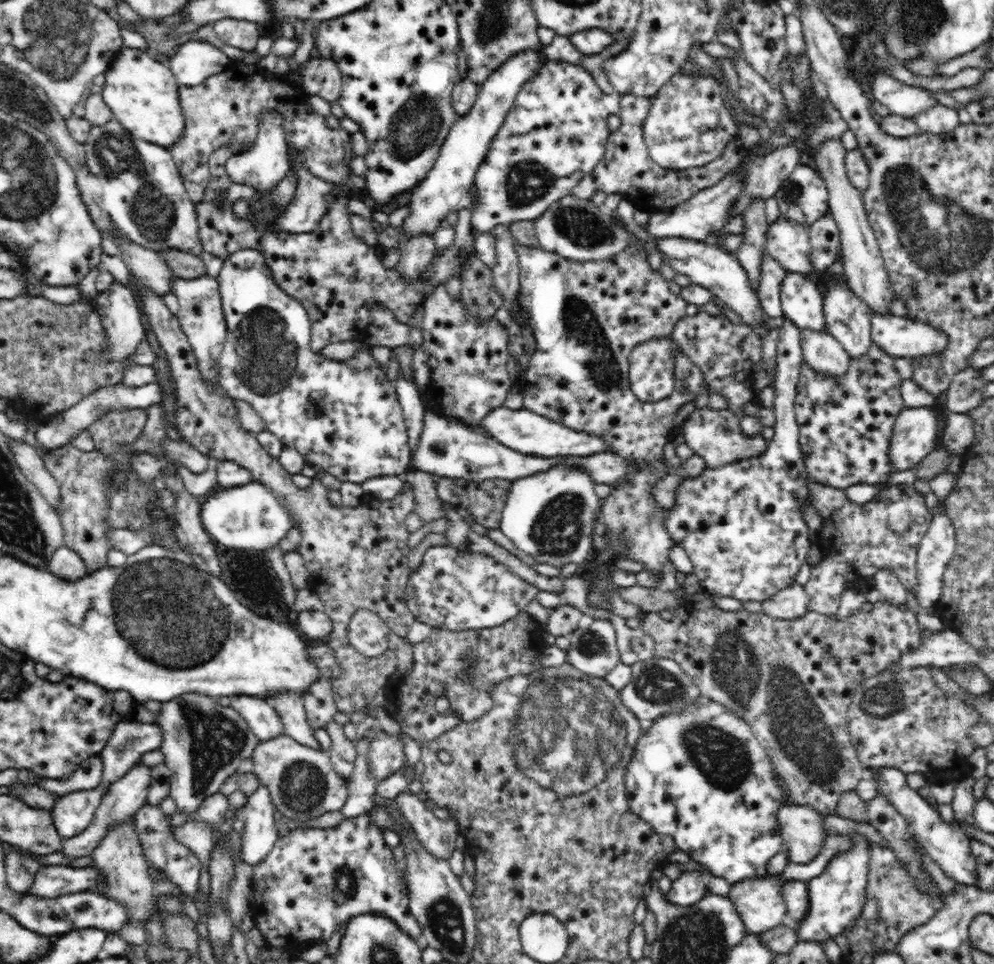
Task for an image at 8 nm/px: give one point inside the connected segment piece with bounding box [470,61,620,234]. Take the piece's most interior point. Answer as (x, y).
(555, 134)

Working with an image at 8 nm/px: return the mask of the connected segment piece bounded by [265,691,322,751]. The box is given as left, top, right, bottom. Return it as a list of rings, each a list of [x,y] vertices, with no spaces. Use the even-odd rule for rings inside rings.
[[[284,691],[276,696],[266,696],[265,699],[280,713],[284,725],[283,734],[314,750],[322,750],[320,742],[314,737],[315,728],[312,728],[306,716],[302,696]]]

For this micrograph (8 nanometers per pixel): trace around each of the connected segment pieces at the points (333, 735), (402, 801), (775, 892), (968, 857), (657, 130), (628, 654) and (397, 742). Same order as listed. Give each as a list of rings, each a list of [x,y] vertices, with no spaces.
[[[330,720],[326,724],[326,731],[330,733],[331,748],[328,754],[334,770],[345,780],[350,778],[357,758],[355,743],[346,738],[343,727]]]
[[[402,791],[394,799],[401,814],[411,824],[418,841],[422,843],[422,849],[448,861],[456,849],[456,836],[460,833],[454,817],[438,819],[415,792]]]
[[[764,875],[732,884],[729,893],[747,933],[760,935],[765,930],[788,922],[782,895],[785,882],[778,875]]]
[[[894,767],[878,768],[873,777],[877,792],[882,793],[890,801],[890,805],[904,816],[910,834],[920,842],[925,852],[939,864],[948,878],[959,884],[978,887],[976,863],[970,850],[969,838],[961,830],[952,829],[950,823],[942,821],[936,809],[917,790],[908,786],[905,776],[904,772]]]
[[[676,72],[666,80],[655,94],[652,106],[643,125],[644,140],[650,158],[665,169],[684,170],[690,167],[701,167],[723,155],[726,145],[732,137],[738,135],[737,126],[724,106],[720,85],[712,76],[686,76]]]
[[[612,615],[609,621],[616,631],[616,646],[622,663],[633,665],[655,658],[654,639],[644,627],[632,629],[626,625],[627,620],[616,615]]]
[[[378,726],[370,728],[365,736],[371,742],[368,764],[376,781],[380,782],[398,769],[402,769],[406,756],[401,737],[387,734]]]

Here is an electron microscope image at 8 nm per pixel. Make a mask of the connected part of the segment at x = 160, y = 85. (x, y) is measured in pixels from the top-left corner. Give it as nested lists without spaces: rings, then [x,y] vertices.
[[[123,47],[104,75],[105,84],[101,92],[102,98],[110,107],[113,119],[130,135],[164,148],[174,146],[178,142],[178,138],[184,135],[185,117],[180,106],[179,84],[167,64],[158,62],[154,55],[144,49],[132,50],[132,48]]]

